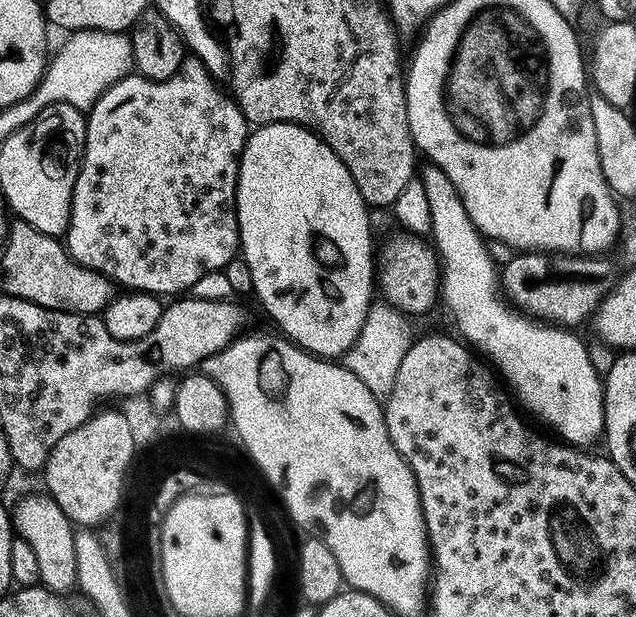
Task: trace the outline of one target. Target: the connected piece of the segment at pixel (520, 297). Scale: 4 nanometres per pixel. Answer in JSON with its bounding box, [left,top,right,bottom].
[499,251,613,326]

